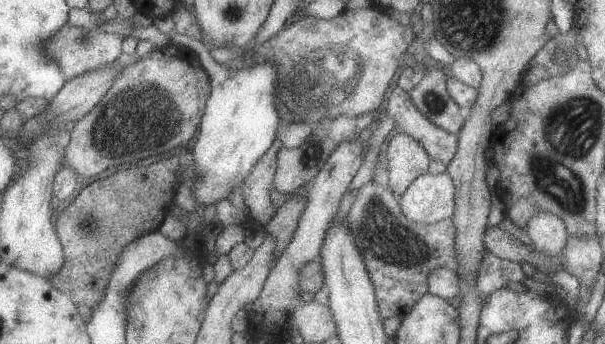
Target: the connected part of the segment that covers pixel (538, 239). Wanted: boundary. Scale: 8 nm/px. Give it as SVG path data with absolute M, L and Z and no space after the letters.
M539 211L528 223L527 234L537 252L545 257L562 258L569 234L558 216Z

